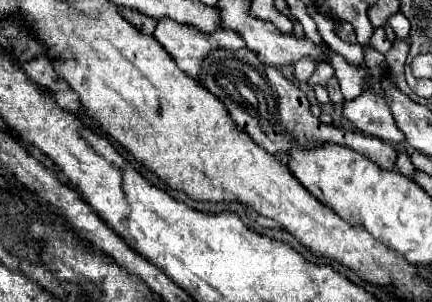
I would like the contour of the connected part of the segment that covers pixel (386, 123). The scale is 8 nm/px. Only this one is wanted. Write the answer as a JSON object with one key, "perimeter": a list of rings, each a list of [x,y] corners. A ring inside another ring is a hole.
{"perimeter":[[[361,94],[357,100],[345,100],[343,114],[363,134],[371,134],[387,142],[403,140],[403,134],[395,126],[389,106],[385,106],[381,98],[375,98],[375,94]]]}

